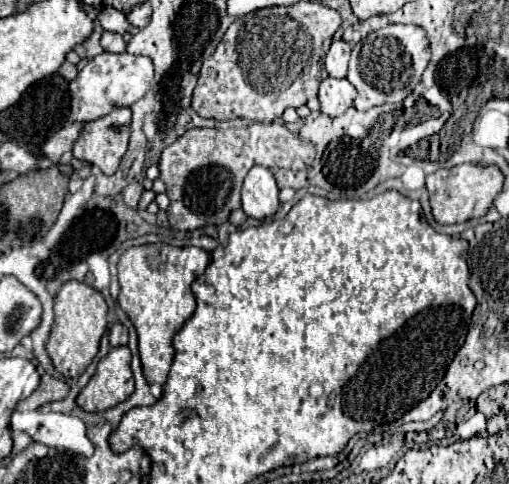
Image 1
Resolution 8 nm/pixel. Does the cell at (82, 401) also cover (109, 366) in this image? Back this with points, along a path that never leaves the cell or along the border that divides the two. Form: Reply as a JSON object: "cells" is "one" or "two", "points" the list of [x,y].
{"cells":"one","points":[[103,366]]}

